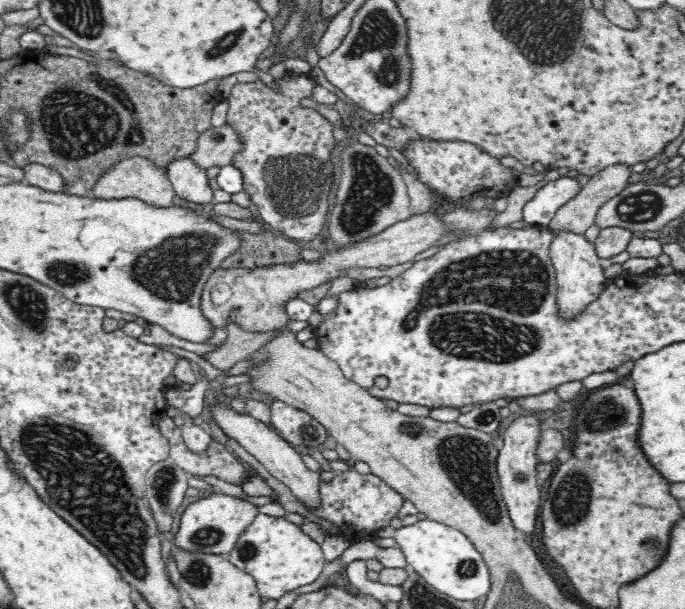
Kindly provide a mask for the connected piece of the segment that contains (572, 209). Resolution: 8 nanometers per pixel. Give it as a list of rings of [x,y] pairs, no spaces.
[[[616,163],[593,174],[580,192],[557,210],[548,227],[558,233],[564,231],[574,235],[584,235],[588,228],[594,224],[597,210],[626,188],[626,184],[630,182],[630,174],[632,174],[632,168],[626,163]]]

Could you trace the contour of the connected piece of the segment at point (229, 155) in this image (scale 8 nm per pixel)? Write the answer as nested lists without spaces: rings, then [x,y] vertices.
[[[230,126],[201,132],[195,140],[193,151],[187,156],[200,170],[230,166],[234,153],[239,148],[239,138]]]

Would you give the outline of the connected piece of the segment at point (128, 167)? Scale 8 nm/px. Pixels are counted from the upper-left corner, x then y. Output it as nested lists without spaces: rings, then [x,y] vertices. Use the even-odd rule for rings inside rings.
[[[132,156],[128,160],[118,162],[110,168],[104,176],[96,183],[93,190],[96,198],[100,200],[122,200],[124,198],[135,198],[152,208],[172,208],[174,196],[176,196],[172,183],[166,174],[156,168],[150,160]]]

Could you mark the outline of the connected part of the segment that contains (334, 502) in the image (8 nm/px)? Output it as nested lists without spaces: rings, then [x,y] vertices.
[[[355,470],[341,472],[330,482],[321,482],[323,508],[314,512],[314,518],[322,518],[336,524],[343,538],[356,539],[372,530],[389,526],[400,512],[405,499],[392,490],[382,479],[372,474],[359,474]]]

